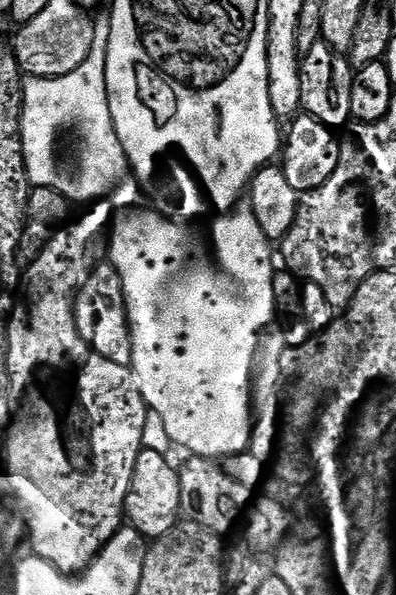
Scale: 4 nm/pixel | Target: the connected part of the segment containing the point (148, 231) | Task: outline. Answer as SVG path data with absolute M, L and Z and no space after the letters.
M238 205L232 211L222 214L213 223L213 247L217 250L217 263L221 266L221 271L181 271L185 267L185 231L180 222L174 221L156 210L148 209L149 211L125 211L116 216L115 222L111 228L111 242L107 252L108 258L113 264L113 268L119 273L119 277L123 281L123 293L125 294L125 304L127 305L127 313L129 314L129 328L131 329L131 341L133 342L133 366L131 368L134 375L137 377L137 383L141 386L141 395L145 399L145 406L150 412L153 411L161 418L161 423L165 426L165 431L178 443L181 447L186 447L189 453L193 455L203 455L206 457L224 457L226 455L240 455L249 451L249 436L253 434L253 424L255 422L255 410L253 411L253 387L261 395L274 394L275 388L280 384L281 377L281 353L285 350L285 341L281 337L279 330L279 320L277 318L277 306L275 305L275 289L273 288L273 276L275 274L275 266L273 267L273 255L275 259L275 251L271 248L271 240L263 233L263 229L259 229L259 221L255 217L252 206Z

